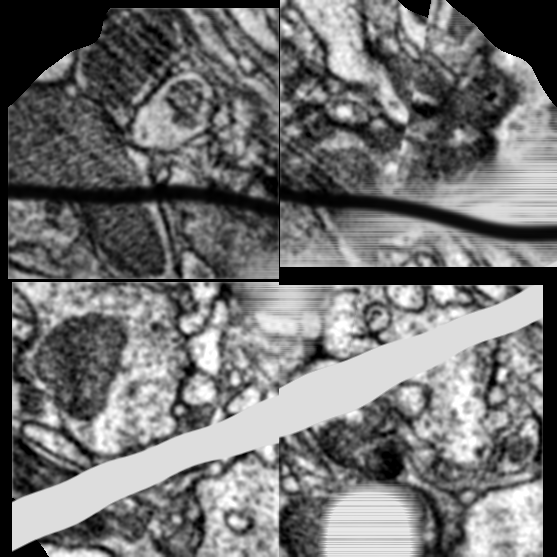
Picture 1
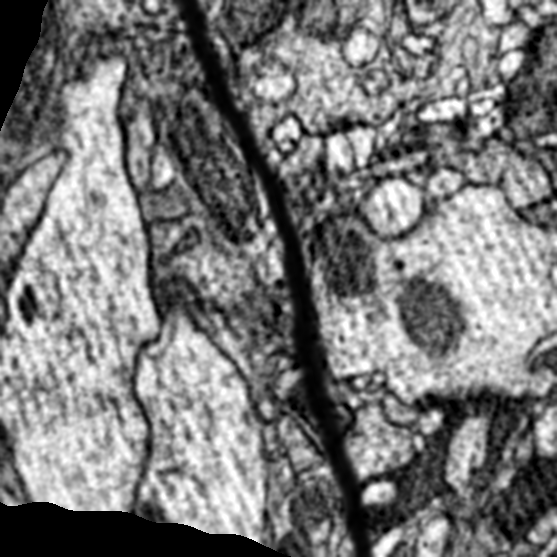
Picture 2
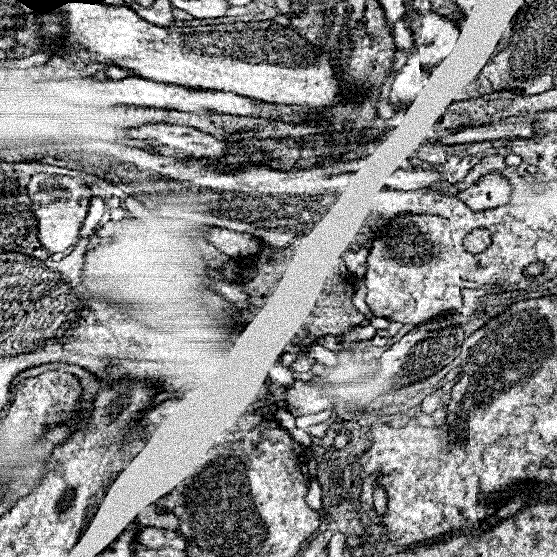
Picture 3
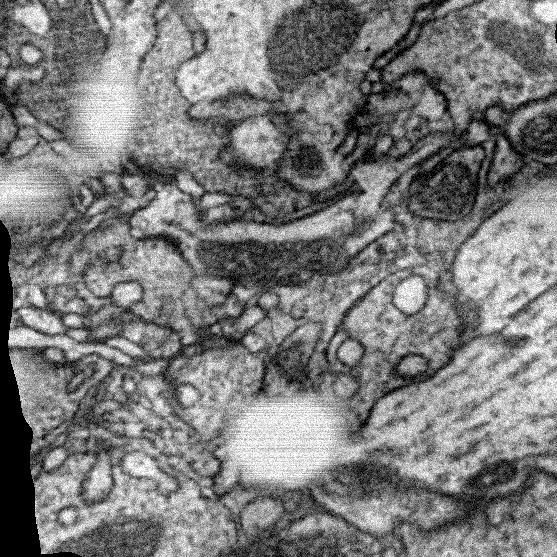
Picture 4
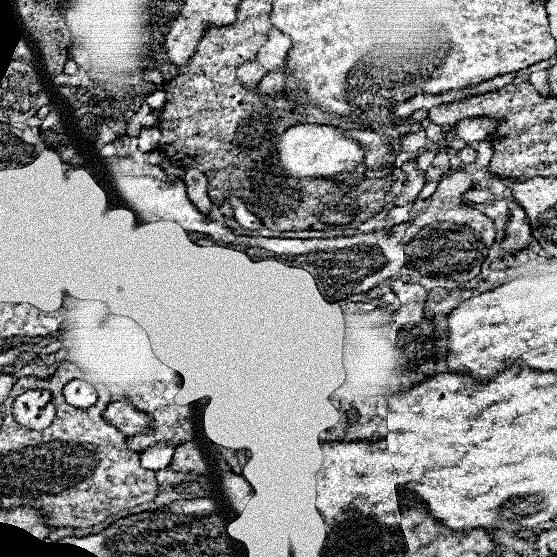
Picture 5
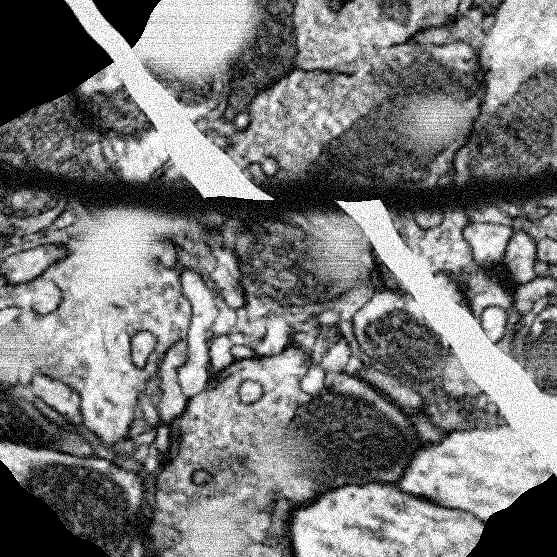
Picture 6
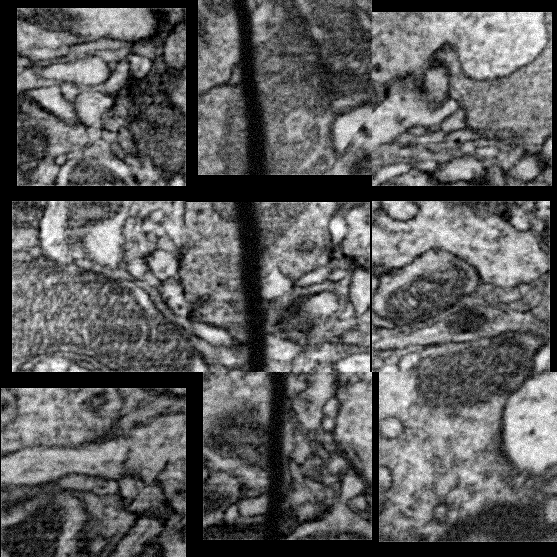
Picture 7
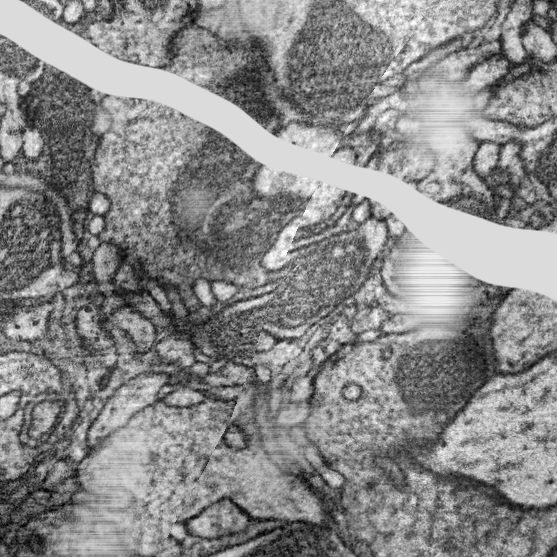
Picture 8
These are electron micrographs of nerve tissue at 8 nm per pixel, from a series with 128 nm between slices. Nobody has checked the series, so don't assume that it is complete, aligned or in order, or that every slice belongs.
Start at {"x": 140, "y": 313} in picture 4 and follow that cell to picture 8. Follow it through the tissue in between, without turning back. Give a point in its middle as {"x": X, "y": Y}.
{"x": 139, "y": 327}

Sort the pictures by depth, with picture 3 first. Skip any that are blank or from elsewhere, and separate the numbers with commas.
3, 1, 7, 6, 8, 5, 4, 2

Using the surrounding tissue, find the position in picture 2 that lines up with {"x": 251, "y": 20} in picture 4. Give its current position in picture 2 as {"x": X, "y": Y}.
{"x": 495, "y": 285}

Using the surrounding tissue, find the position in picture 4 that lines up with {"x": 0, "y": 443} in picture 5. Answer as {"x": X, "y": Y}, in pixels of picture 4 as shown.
{"x": 74, "y": 533}

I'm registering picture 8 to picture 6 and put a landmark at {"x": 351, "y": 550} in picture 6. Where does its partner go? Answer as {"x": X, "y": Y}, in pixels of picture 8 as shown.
{"x": 525, "y": 438}

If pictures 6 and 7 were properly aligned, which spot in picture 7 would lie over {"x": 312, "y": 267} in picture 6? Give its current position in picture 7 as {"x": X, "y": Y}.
{"x": 316, "y": 298}

